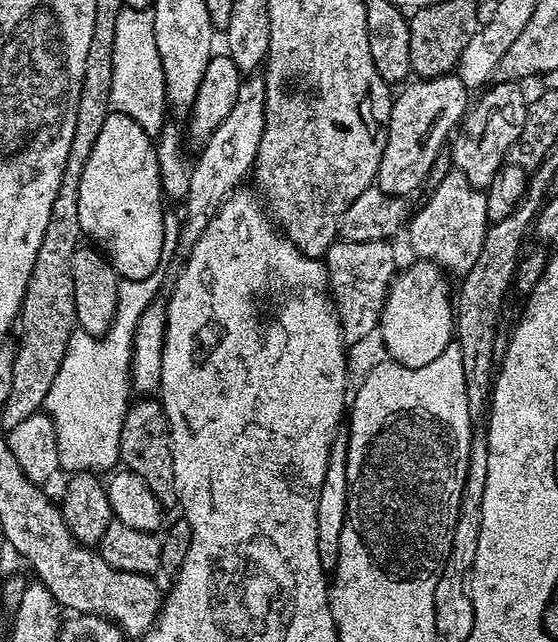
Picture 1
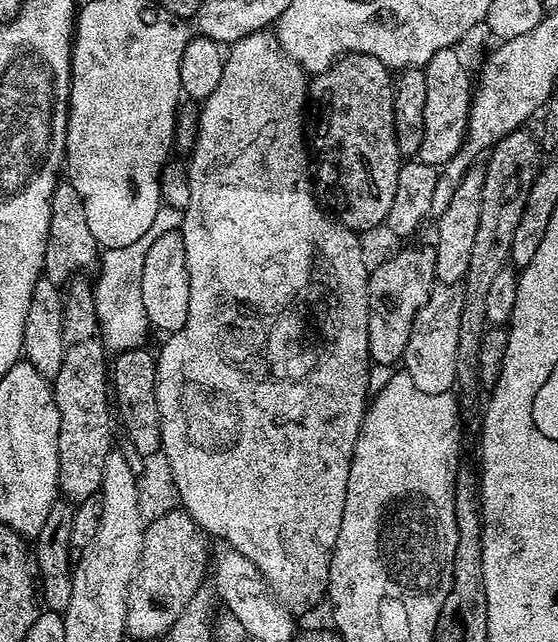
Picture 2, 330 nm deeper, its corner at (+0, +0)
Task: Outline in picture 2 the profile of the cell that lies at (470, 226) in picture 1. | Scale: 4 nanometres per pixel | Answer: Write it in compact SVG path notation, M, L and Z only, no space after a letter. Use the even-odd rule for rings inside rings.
M433 296L424 304L422 310L415 315L414 325L411 327L410 341L406 342L406 354L402 361L403 371L414 378L414 386L425 394L442 394L452 392L456 382L456 359L458 358L458 329L461 322L461 306L459 298L439 298Z

